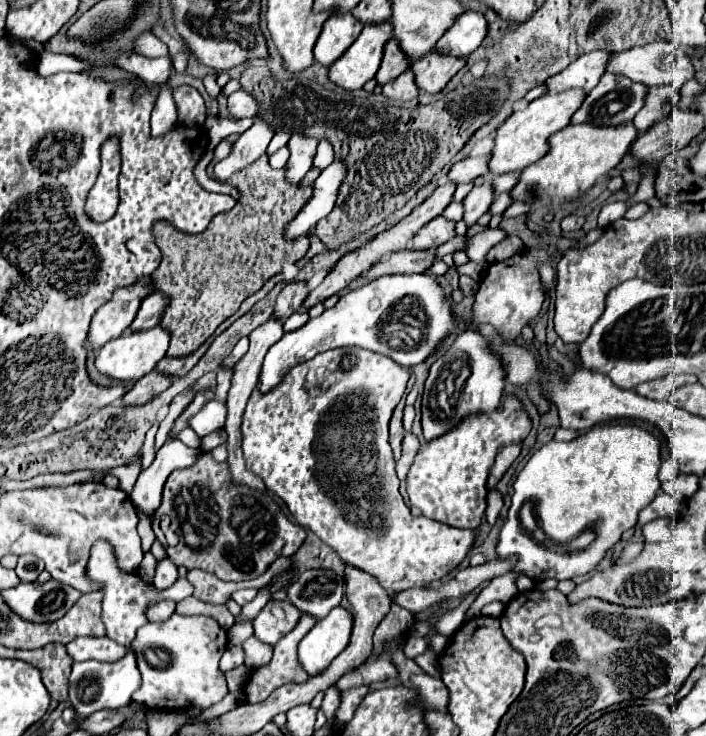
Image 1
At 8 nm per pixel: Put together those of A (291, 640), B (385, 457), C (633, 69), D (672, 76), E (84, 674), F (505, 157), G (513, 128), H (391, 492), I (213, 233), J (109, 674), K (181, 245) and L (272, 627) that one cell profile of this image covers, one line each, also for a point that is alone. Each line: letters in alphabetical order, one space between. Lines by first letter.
A
B H
C D
E J
F G
I K
L

